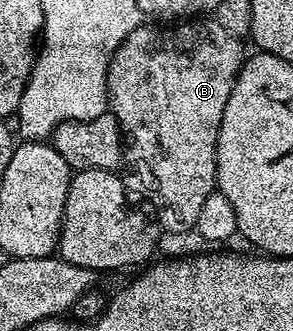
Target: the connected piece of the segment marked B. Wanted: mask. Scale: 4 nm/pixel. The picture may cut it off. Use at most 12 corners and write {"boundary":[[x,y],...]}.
{"boundary":[[140,26],[108,104],[156,220],[190,232],[218,179],[243,41]]}

